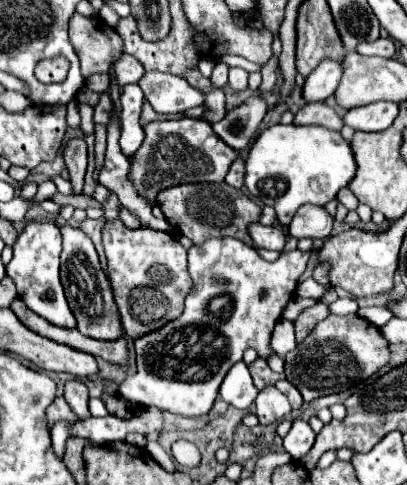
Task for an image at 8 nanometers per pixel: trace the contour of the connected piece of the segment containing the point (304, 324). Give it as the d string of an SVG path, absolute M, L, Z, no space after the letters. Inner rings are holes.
M318 300L316 306L304 310L304 312L296 318L296 322L294 322L294 326L296 326L296 342L302 342L302 340L308 336L308 332L316 326L316 322L320 322L322 318L326 318L328 314L330 314L330 312L328 312L328 306L326 306L324 302L320 302L320 300Z

